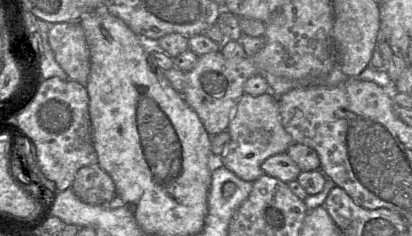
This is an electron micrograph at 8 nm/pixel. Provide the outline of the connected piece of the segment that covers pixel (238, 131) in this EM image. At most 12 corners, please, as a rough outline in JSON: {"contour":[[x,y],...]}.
{"contour":[[244,93],[222,164],[246,182],[293,144],[271,93]]}

